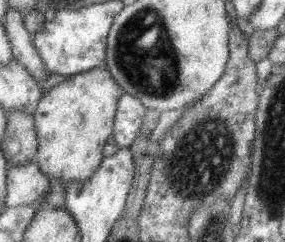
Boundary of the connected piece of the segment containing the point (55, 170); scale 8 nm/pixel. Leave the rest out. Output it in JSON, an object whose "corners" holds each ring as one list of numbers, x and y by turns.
{"corners":[[100,66,72,75,43,93,33,112,38,147,34,161,48,179,57,178,64,185,71,181,84,182,94,174,103,159,102,147,113,132,116,101,122,93,124,92,120,86,110,78,106,70,100,70]]}

